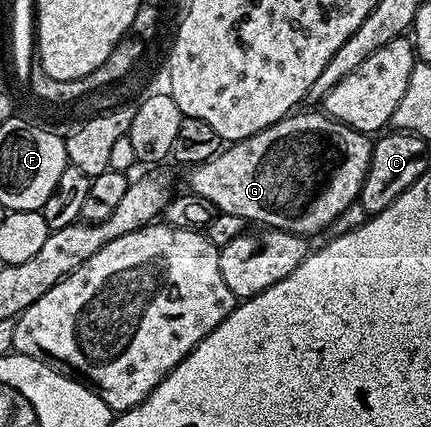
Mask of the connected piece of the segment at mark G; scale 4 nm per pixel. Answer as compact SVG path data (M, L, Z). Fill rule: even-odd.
M322 111L316 113L292 112L275 125L254 133L243 141L236 141L194 166L191 173L190 192L194 196L211 202L218 212L232 213L244 222L264 221L267 229L283 229L310 238L311 233L327 229L351 204L360 200L362 185L371 170L372 138L354 129L344 121L328 117Z

